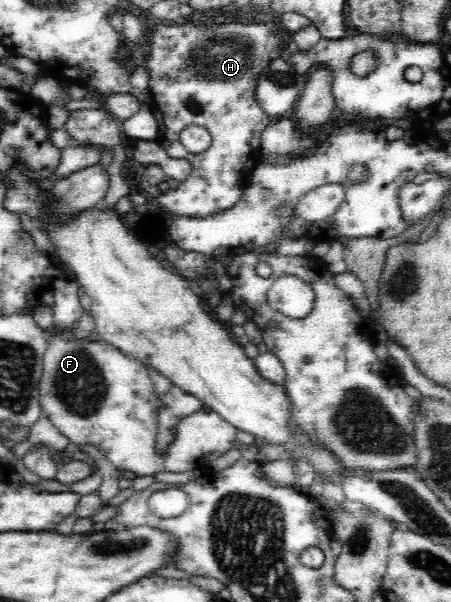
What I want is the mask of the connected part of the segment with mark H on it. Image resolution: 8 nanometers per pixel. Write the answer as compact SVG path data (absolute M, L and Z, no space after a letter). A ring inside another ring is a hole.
M191 23L187 25L159 25L151 29L151 53L145 59L143 51L133 51L135 57L131 59L133 65L149 65L149 108L157 120L157 142L165 149L171 159L184 159L189 163L189 175L182 180L167 176L160 165L145 167L141 177L143 191L149 198L156 199L171 214L183 217L210 217L221 210L230 209L237 205L241 193L247 186L253 169L261 163L262 131L273 120L268 116L260 104L255 100L255 87L258 78L266 71L272 61L279 56L285 56L279 43L273 35L265 29L265 25L241 25L231 23L223 27L213 27L207 31L197 31ZM189 125L204 127L212 138L212 145L199 154L191 154L180 141L181 131ZM167 181L171 189L166 194L157 192L157 184Z

